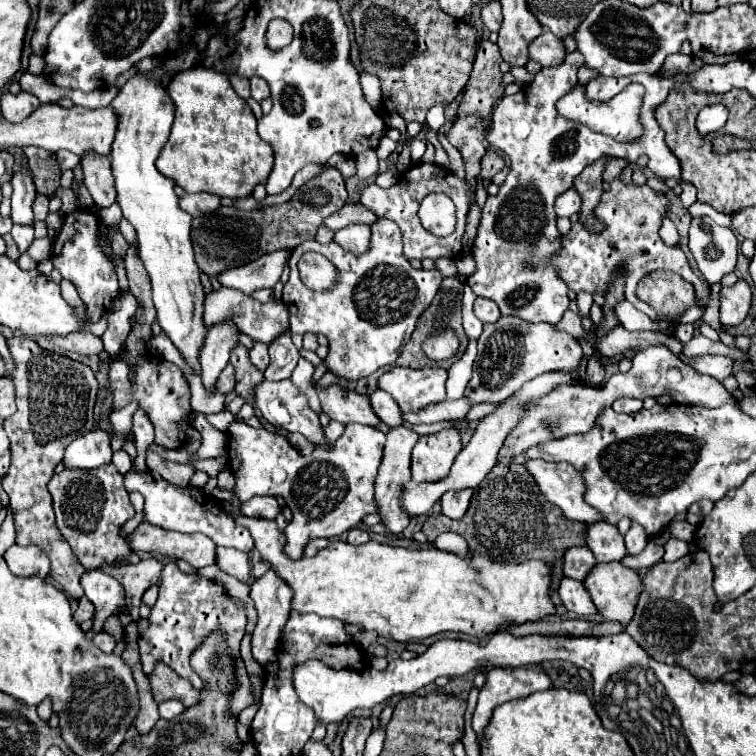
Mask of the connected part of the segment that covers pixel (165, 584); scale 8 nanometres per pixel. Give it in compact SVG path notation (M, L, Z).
M166 562L160 574L160 596L154 604L150 616L150 628L140 636L140 654L142 654L142 668L146 674L152 672L154 662L162 660L168 664L174 672L178 672L182 678L186 678L196 690L202 688L200 678L190 666L190 654L198 648L200 640L212 632L214 628L222 626L228 634L229 650L234 663L240 654L240 644L246 628L246 612L236 610L232 600L228 598L222 584L204 578L200 574L182 574L176 566L176 562Z

